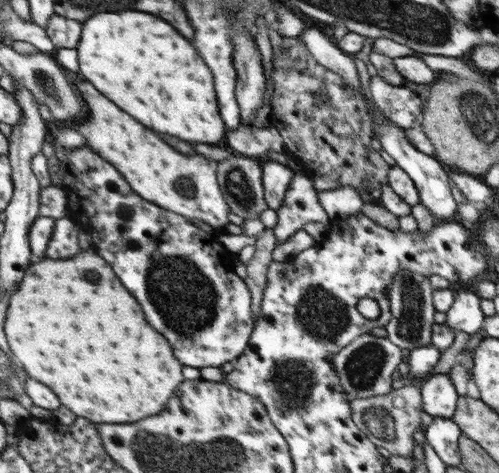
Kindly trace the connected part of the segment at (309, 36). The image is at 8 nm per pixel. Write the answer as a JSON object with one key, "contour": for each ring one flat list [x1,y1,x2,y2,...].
{"contour":[[307,26,299,38,307,44,321,66,343,76,356,90,364,93,360,84,360,76,352,59,336,43,331,42,320,29]]}

